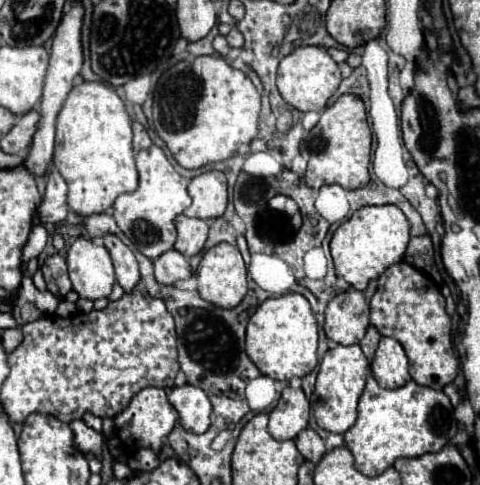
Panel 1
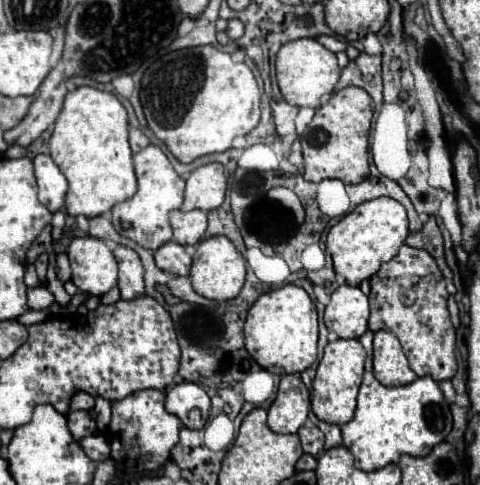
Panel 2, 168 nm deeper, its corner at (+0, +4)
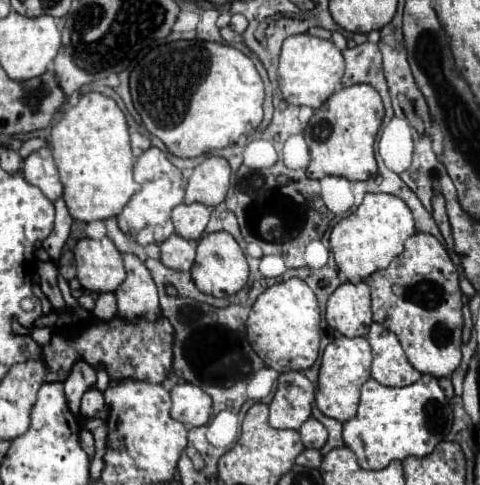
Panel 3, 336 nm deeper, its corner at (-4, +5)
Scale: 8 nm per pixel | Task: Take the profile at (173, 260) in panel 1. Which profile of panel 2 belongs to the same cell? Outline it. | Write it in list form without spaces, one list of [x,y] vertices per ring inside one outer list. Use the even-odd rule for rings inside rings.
[[[168,242],[160,246],[154,252],[154,260],[160,270],[170,272],[174,276],[188,276],[190,264],[192,264],[192,258],[186,254],[184,246],[180,246],[178,242]]]

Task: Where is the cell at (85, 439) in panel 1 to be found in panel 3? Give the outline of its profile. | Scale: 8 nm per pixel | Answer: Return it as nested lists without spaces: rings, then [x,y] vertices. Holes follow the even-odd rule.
[[[96,385],[90,387],[82,395],[80,415],[82,417],[98,417],[98,419],[106,419],[108,417],[108,409],[106,409],[106,403],[104,403],[104,395],[102,395],[102,391]]]

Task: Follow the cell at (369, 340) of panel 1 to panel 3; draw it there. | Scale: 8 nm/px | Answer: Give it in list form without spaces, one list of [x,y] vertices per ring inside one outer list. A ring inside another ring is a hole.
[[[422,375],[408,387],[384,387],[374,379],[362,385],[360,407],[354,419],[344,423],[344,445],[354,451],[362,469],[384,469],[392,459],[426,457],[452,427],[452,409],[434,375]]]

